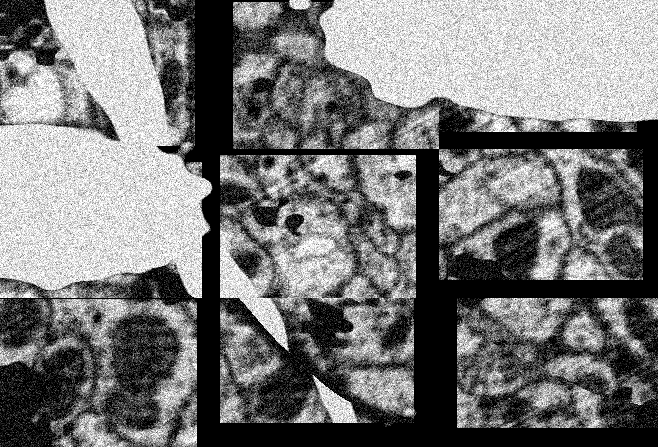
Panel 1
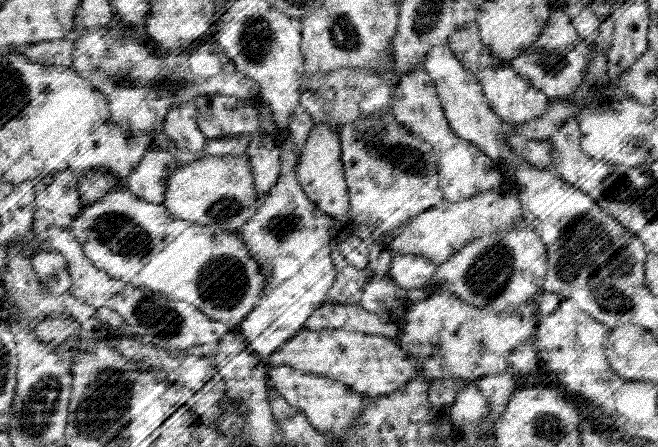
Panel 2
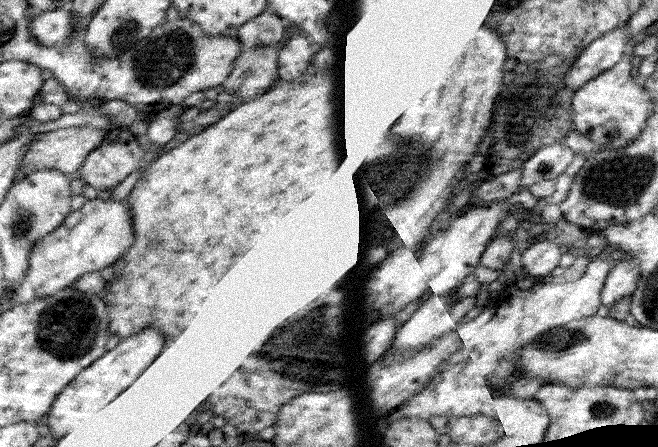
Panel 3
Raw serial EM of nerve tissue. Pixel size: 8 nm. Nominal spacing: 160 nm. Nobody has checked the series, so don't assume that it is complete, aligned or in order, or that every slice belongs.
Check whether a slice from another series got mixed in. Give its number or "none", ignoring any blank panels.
3

